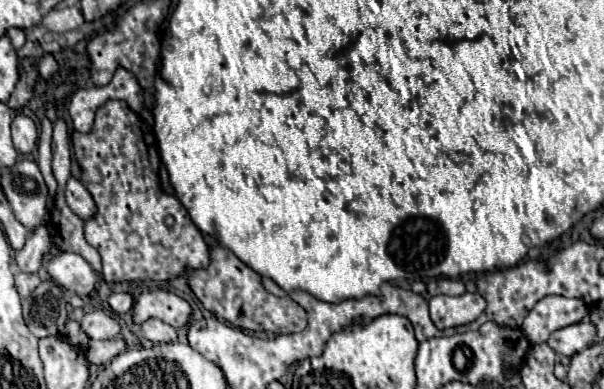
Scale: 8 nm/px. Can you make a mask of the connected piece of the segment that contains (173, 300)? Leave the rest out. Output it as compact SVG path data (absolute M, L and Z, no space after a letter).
M142 292L132 306L132 320L134 324L142 324L148 318L158 318L180 328L190 320L190 304L172 292Z

